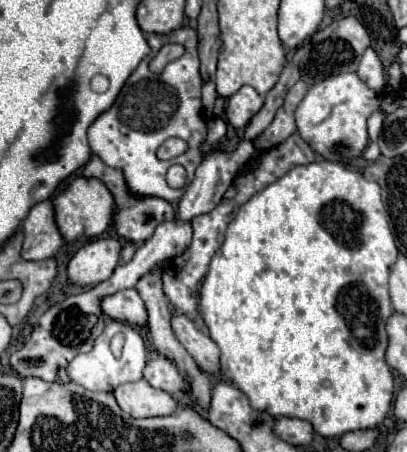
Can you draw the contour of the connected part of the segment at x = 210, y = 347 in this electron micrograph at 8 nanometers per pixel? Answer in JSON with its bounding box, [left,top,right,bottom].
[171,316,221,376]

